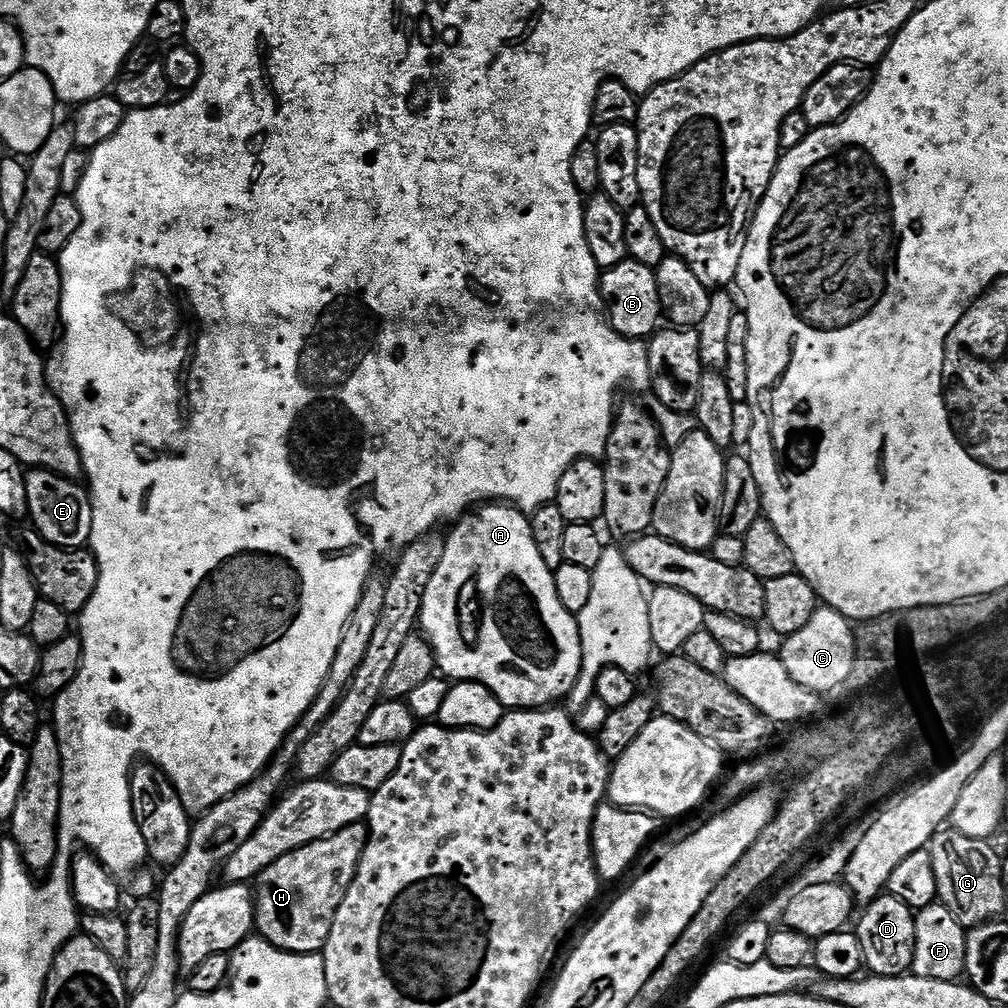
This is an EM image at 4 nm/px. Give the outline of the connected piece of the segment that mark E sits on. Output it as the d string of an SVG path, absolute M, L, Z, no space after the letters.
M33 468L26 475L26 498L31 527L46 542L59 548L83 548L92 529L92 498L83 483L44 468Z

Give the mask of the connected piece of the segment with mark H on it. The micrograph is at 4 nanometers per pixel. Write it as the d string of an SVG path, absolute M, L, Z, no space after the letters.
M358 823L346 826L346 830L338 830L338 834L330 834L318 842L310 842L310 846L282 854L282 858L266 866L254 881L255 931L283 952L298 952L302 956L323 953L330 938L330 926L334 926L334 914L338 914L338 906L342 906L342 898L346 898L346 890L350 890L350 882L354 882L358 862L367 845L368 829L363 823Z

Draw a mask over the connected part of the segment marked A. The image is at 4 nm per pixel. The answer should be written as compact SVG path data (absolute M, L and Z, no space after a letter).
M488 502L461 516L459 520L455 521L453 528L456 529L452 533L447 533L442 562L438 562L438 570L434 570L434 574L426 586L426 594L422 598L422 610L420 611L419 627L426 639L432 643L437 669L452 682L480 681L503 702L505 709L508 710L539 710L563 701L570 694L574 682L578 682L578 674L582 666L580 625L574 613L566 610L566 606L562 606L562 601L558 599L558 590L554 590L554 570L550 566L546 566L538 546L534 543L531 519L519 508L507 502Z

